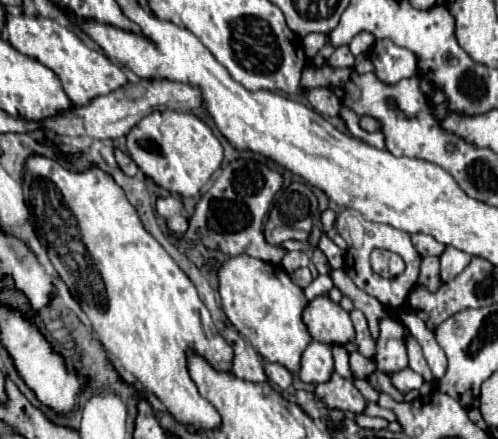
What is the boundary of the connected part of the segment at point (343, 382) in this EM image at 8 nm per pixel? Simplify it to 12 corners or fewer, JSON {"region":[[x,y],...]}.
{"region":[[334,373],[316,385],[328,409],[364,413],[366,399],[352,381]]}

